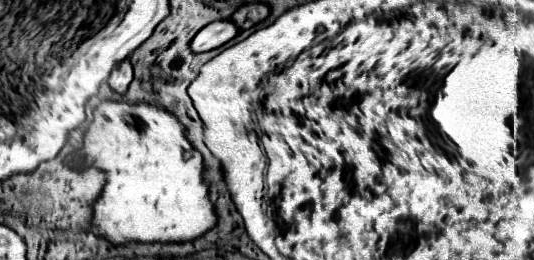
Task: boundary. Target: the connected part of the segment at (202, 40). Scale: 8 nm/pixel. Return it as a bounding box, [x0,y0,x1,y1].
[191,20,237,52]

